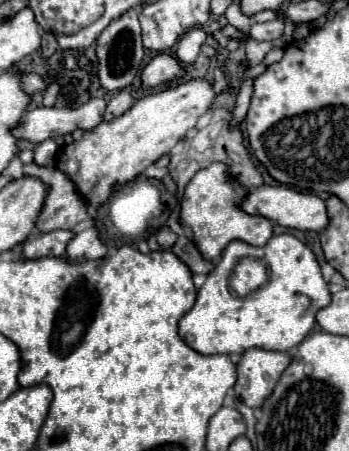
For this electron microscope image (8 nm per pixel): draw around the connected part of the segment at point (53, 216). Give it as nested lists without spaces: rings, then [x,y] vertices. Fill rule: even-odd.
[[[36,163],[24,165],[26,177],[36,177],[48,185],[48,195],[44,207],[36,219],[36,229],[48,233],[54,229],[70,231],[76,223],[88,217],[86,203],[76,193],[74,183],[60,173],[56,167],[40,167]]]

